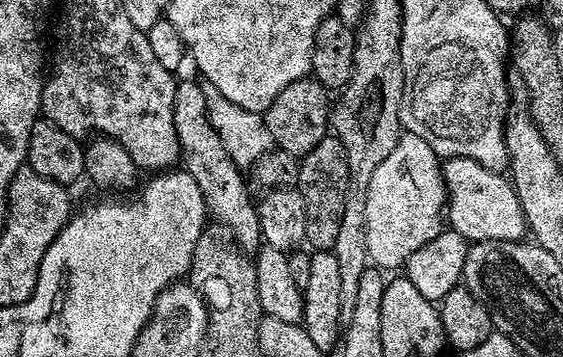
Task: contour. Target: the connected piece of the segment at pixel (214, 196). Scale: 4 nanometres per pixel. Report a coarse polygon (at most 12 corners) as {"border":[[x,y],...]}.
{"border":[[198,81],[176,85],[182,169],[240,249],[261,242],[244,171]]}

